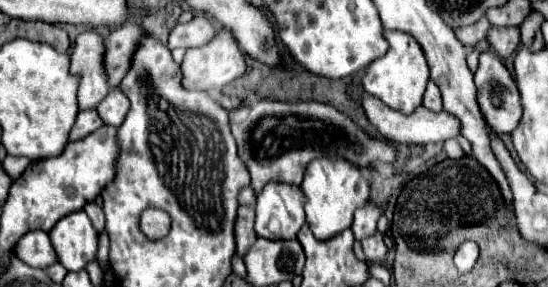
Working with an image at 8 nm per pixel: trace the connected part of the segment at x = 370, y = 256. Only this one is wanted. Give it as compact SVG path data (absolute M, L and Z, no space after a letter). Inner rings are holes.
M376 232L370 238L364 238L362 240L362 248L364 248L364 254L366 254L368 262L372 262L372 260L384 260L386 252L388 252L388 248L384 244L384 234L382 232Z

